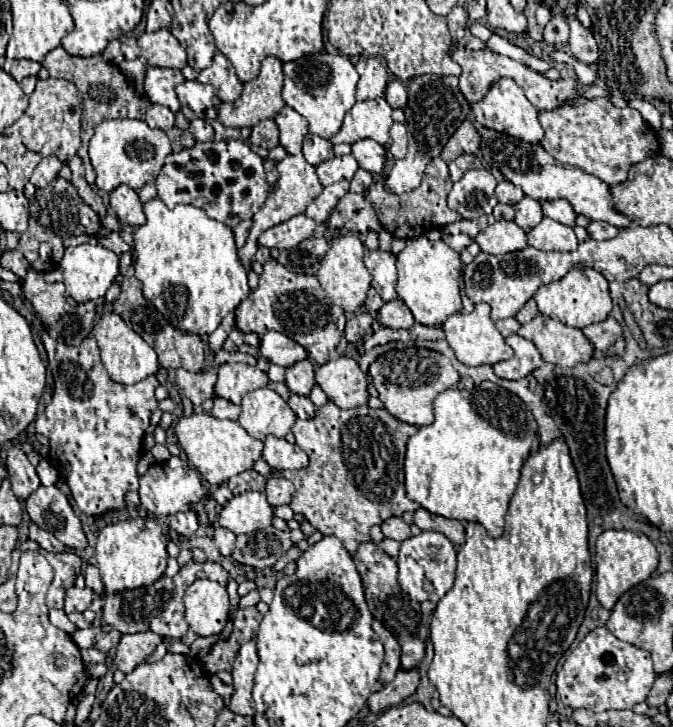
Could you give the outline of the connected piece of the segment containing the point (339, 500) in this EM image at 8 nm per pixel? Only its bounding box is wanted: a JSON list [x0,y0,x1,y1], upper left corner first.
[281,401,420,555]

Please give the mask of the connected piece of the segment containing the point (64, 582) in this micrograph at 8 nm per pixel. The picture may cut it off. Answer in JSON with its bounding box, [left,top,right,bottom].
[27,539,81,609]

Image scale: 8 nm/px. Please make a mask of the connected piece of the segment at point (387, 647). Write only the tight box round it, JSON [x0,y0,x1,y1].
[373,619,401,685]

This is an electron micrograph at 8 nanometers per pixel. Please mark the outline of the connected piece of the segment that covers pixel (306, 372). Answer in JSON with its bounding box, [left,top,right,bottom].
[285,359,315,397]

